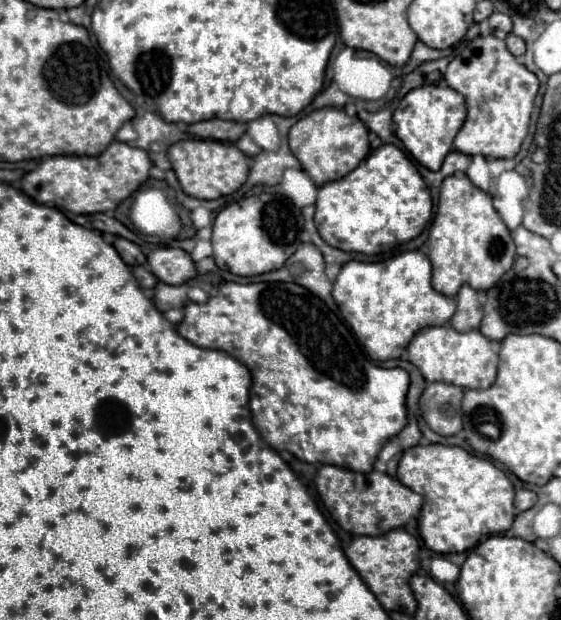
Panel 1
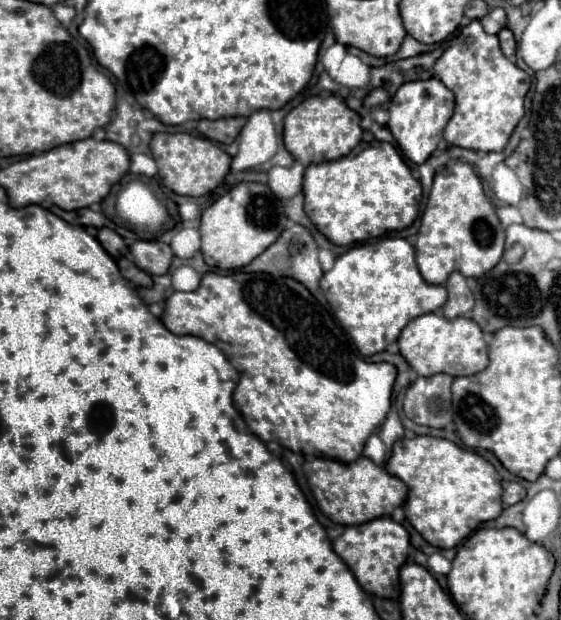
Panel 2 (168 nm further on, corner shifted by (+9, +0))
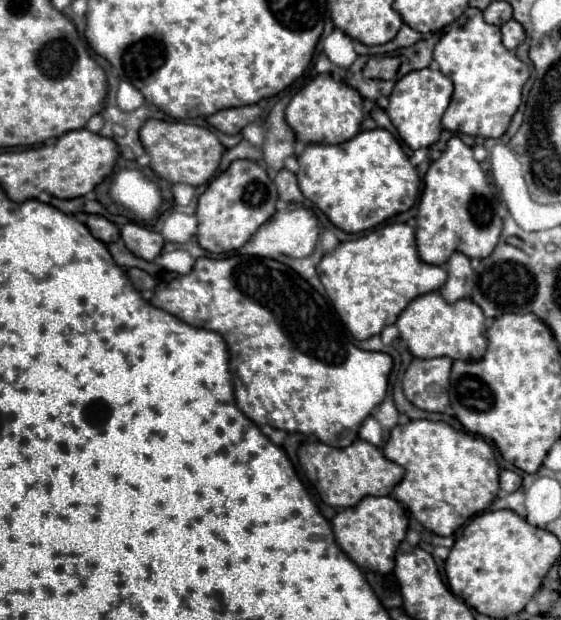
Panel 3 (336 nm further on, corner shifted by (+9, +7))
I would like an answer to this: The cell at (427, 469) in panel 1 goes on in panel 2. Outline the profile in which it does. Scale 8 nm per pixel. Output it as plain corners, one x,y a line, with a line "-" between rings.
398,439
386,471
408,485
408,499
404,503
406,519
438,549
458,547
482,523
502,513
502,479
496,469
478,453
462,449
448,439

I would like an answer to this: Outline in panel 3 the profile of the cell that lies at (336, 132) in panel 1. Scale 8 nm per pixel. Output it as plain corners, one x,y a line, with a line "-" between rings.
318,74
300,92
296,92
286,106
286,122
296,132
296,138
306,144
342,144
360,132
362,120
364,110
358,90
344,82
332,80
330,74

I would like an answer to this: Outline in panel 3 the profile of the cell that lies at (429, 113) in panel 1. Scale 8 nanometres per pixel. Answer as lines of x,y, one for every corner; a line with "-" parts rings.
424,68
424,70
408,72
394,84
386,112
392,120
392,124
396,126
400,138
412,150
432,146
440,138
440,130
442,130
440,120
442,120
444,110
450,104
452,92
454,92
452,80
448,76
444,76
438,68

